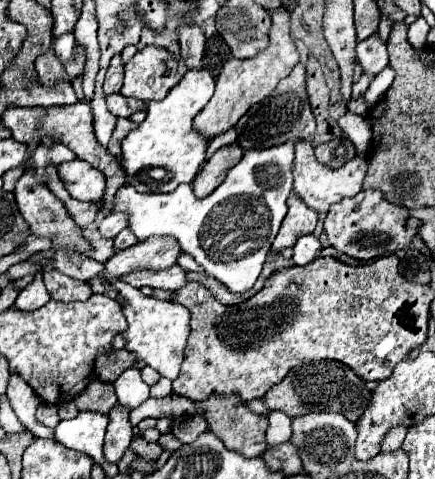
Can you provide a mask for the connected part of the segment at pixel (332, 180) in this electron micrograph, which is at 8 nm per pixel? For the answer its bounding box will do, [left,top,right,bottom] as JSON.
[293,140,369,214]

